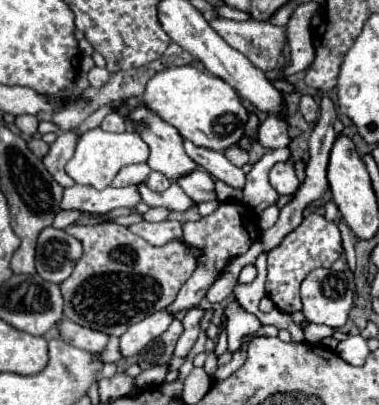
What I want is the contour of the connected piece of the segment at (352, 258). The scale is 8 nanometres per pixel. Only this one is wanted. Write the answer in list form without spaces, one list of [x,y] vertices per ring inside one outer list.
[[[344,222],[338,223],[338,228],[341,232],[343,249],[346,255],[346,261],[352,272],[356,269],[356,253],[355,243],[357,242],[356,236],[352,233],[350,228]]]

